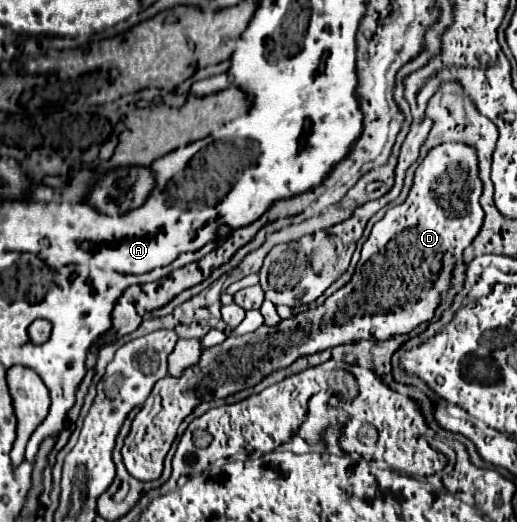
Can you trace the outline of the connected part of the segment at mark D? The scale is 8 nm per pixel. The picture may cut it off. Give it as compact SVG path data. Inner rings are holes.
M446 143L434 147L420 163L408 199L398 207L390 208L386 217L373 226L363 244L356 273L346 287L328 297L322 307L312 307L292 319L284 319L278 327L262 325L240 337L228 335L224 343L204 349L202 361L186 369L178 381L174 381L174 377L158 381L152 389L150 401L136 415L122 449L128 473L138 481L158 479L162 475L164 457L176 439L178 425L198 403L222 399L230 393L242 391L244 387L252 387L262 381L264 375L290 365L302 355L318 353L362 337L384 341L398 333L410 333L422 321L430 321L442 291L448 289L454 263L462 259L462 251L482 227L484 213L478 203L482 183L476 167L476 153L468 145ZM448 197L452 197L452 215ZM154 397L160 397L162 407L146 427L144 439L138 445L132 445L136 429L152 409Z

